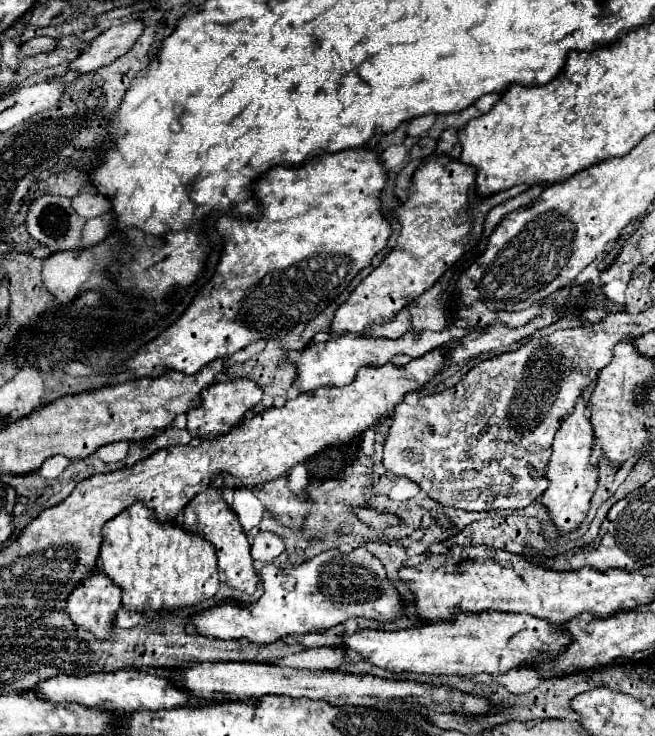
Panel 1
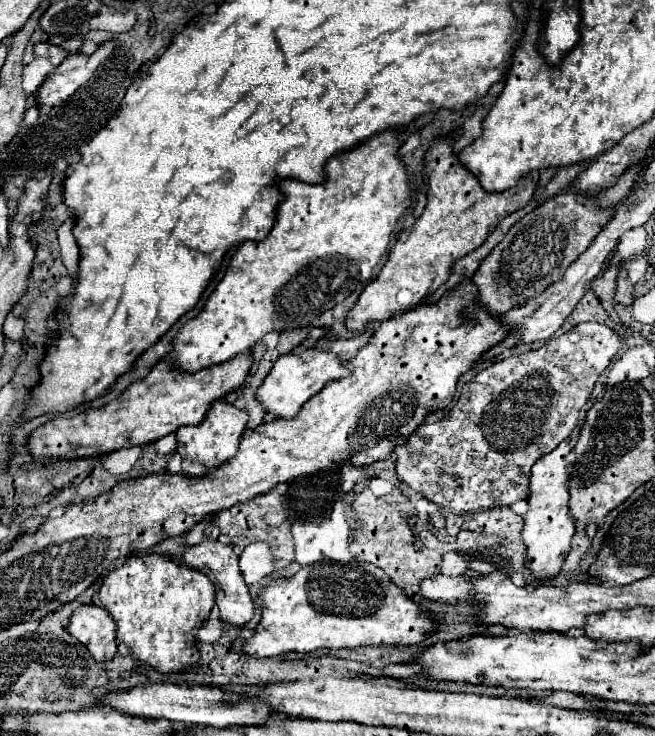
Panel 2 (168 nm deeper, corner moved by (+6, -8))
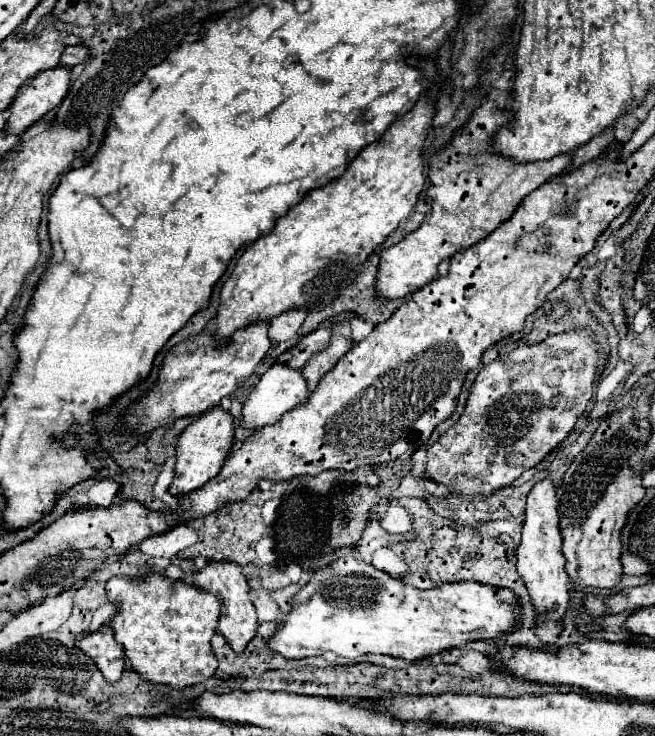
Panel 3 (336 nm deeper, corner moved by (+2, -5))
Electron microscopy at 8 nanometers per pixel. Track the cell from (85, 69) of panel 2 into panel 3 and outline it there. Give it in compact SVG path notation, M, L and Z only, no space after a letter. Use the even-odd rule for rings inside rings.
M58 66L26 80L10 104L10 118L6 120L6 134L24 134L34 122L54 110L66 96L70 86L70 68Z

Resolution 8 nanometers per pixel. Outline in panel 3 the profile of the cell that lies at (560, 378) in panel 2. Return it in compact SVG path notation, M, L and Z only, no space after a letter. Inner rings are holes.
M576 330L576 332L568 332L568 334L558 334L558 336L550 336L548 340L544 340L542 344L534 344L534 346L522 346L516 348L508 354L502 354L500 358L496 358L494 362L490 362L476 378L470 398L466 402L464 414L460 416L460 420L438 438L438 442L434 446L428 448L428 460L426 460L426 474L432 476L434 482L448 486L454 494L462 494L462 496L492 496L494 492L498 492L500 488L506 488L512 480L516 480L522 472L534 468L538 462L542 462L574 428L576 420L584 414L588 400L592 398L592 390L594 390L594 376L596 376L596 368L598 368L598 354L596 354L596 342L594 342L594 334L590 330Z

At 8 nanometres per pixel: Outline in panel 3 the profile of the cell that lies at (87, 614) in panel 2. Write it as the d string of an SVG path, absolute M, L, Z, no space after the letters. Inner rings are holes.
M102 626L98 632L80 638L76 642L76 646L96 662L96 666L102 672L102 676L106 678L106 682L114 684L120 680L120 676L126 668L126 660L124 660L122 644L118 644L114 640L110 626Z

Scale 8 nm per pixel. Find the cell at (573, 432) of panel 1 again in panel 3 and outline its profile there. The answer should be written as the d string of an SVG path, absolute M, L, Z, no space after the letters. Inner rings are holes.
M550 480L538 482L530 494L528 494L528 504L526 504L526 518L522 526L522 542L516 550L518 556L518 574L522 576L530 602L536 610L536 636L544 646L554 646L560 632L562 632L562 620L568 608L570 600L570 582L568 574L564 570L566 558L560 552L562 546L562 536L558 528L558 498L554 484Z

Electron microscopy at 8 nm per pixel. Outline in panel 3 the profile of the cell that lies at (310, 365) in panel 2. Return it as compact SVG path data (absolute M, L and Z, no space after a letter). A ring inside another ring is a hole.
M274 364L262 378L260 382L254 386L254 390L248 394L244 408L242 408L242 416L240 416L240 426L248 428L248 430L258 430L260 426L268 426L280 420L280 416L288 410L292 410L298 404L304 404L308 398L308 388L306 388L306 380L302 378L300 370L290 370L286 364Z

